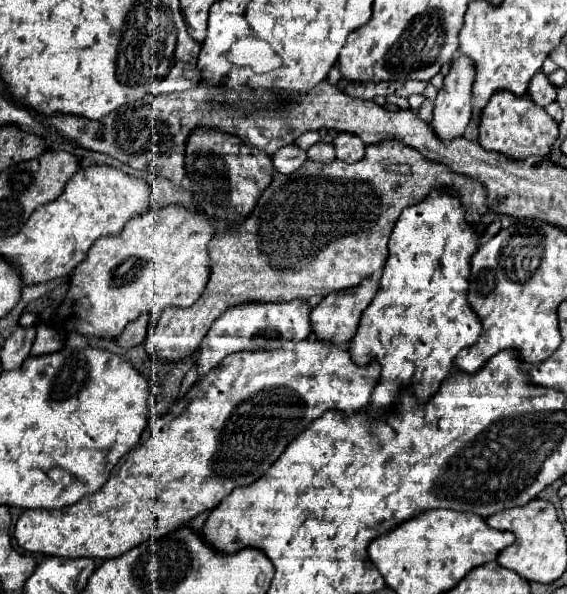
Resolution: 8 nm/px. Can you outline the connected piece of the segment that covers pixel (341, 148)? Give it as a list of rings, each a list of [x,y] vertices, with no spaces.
[[[338,133],[334,137],[334,149],[336,149],[336,157],[340,161],[358,163],[360,159],[364,159],[366,145],[362,143],[362,139],[358,139],[358,137],[350,135],[350,133]]]

